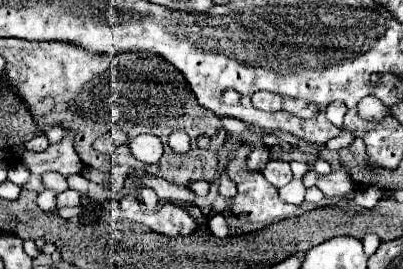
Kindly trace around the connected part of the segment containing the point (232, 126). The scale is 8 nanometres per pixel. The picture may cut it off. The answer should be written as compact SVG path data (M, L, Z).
M225 116L225 118L221 118L221 122L223 122L223 128L229 132L229 134L233 134L233 136L237 136L237 138L241 138L241 140L247 140L249 138L249 128L241 122L241 120L237 120L237 118L229 118L229 116Z

